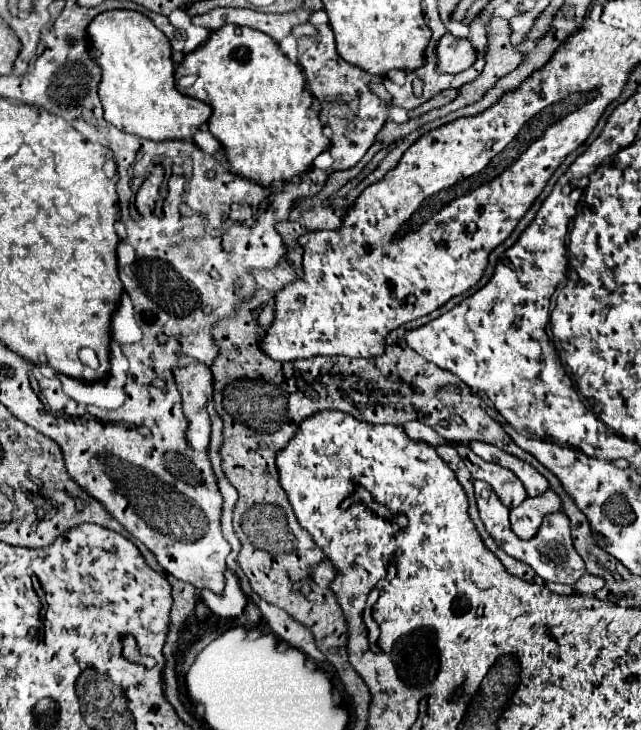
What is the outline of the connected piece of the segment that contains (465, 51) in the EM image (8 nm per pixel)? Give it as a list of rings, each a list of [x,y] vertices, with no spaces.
[[[444,34],[436,44],[436,68],[446,74],[466,70],[474,62],[474,50],[468,40]]]

